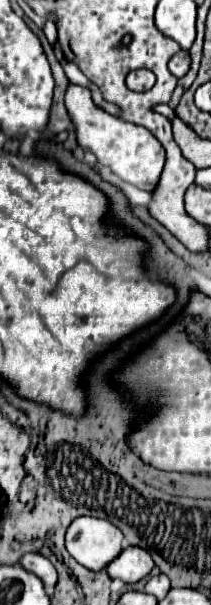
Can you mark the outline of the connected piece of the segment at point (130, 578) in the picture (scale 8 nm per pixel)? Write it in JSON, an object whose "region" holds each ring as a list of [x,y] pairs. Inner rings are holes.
{"region":[[[125,547],[117,559],[113,559],[105,569],[111,579],[121,579],[125,583],[137,583],[147,577],[153,569],[151,555],[141,547]]]}

